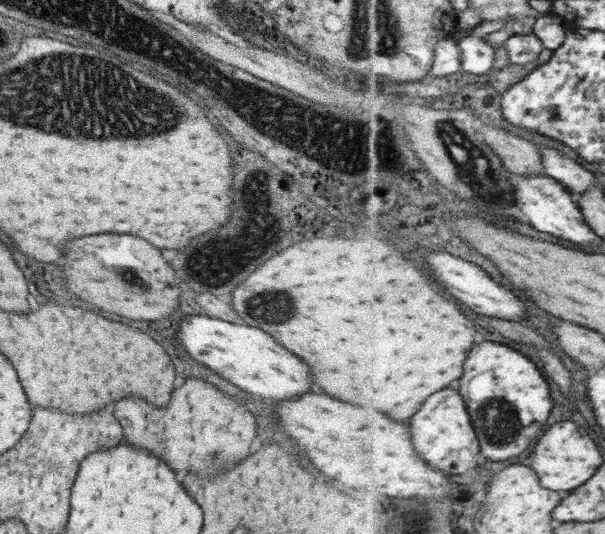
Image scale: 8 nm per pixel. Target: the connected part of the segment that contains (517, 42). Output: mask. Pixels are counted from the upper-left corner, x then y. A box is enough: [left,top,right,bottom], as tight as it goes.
[504,32,547,65]

